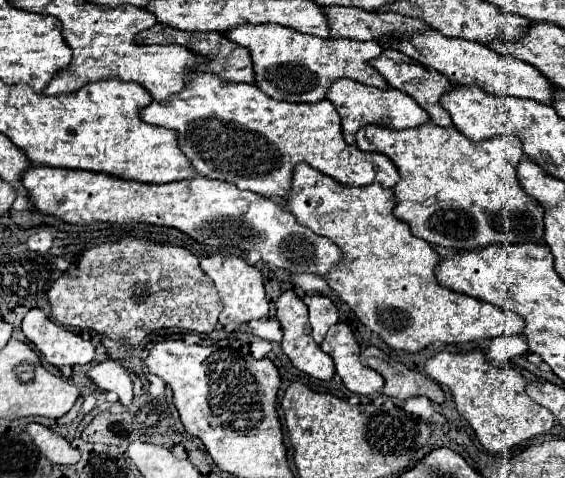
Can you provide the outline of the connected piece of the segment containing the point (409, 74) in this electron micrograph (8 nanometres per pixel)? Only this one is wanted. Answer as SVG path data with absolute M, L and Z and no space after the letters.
M383 50L383 52L379 54L379 58L373 58L369 64L387 80L387 84L389 84L391 88L397 88L397 90L403 90L405 94L409 94L409 96L429 114L429 118L431 118L435 124L439 124L439 126L453 126L451 116L449 116L449 114L445 112L445 108L439 104L439 98L443 96L443 92L449 90L451 82L449 82L443 74L439 74L435 68L427 68L427 66L415 62L413 58L405 56L405 54L399 52L399 50Z

